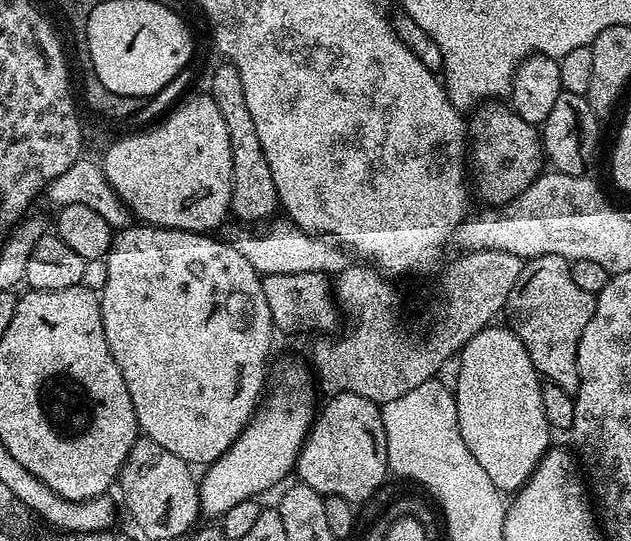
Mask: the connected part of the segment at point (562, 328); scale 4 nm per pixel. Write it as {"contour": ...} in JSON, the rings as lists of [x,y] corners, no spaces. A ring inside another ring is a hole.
{"contour":[[[557,254],[527,259],[518,280],[514,280],[514,288],[510,288],[506,322],[518,340],[526,344],[541,379],[575,396],[580,387],[578,340],[582,340],[582,332],[586,332],[586,324],[594,316],[596,295],[578,288],[570,276],[571,267],[569,259]]]}

